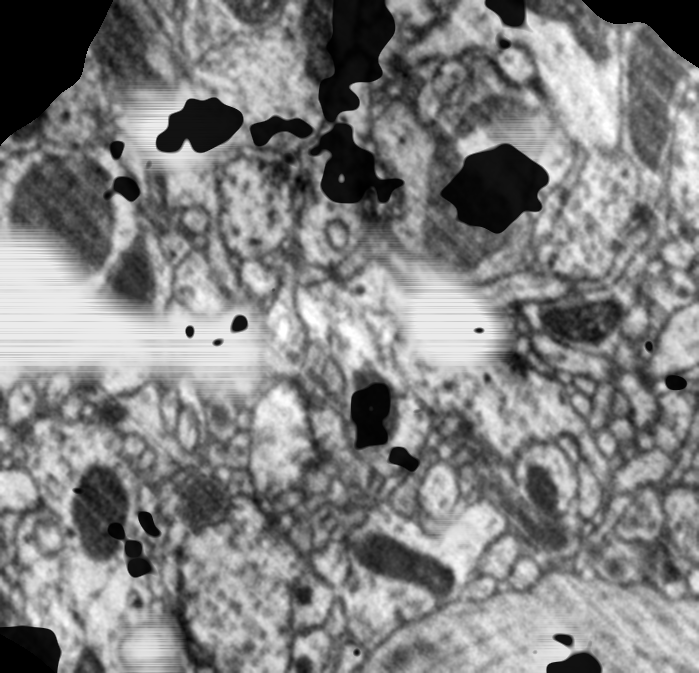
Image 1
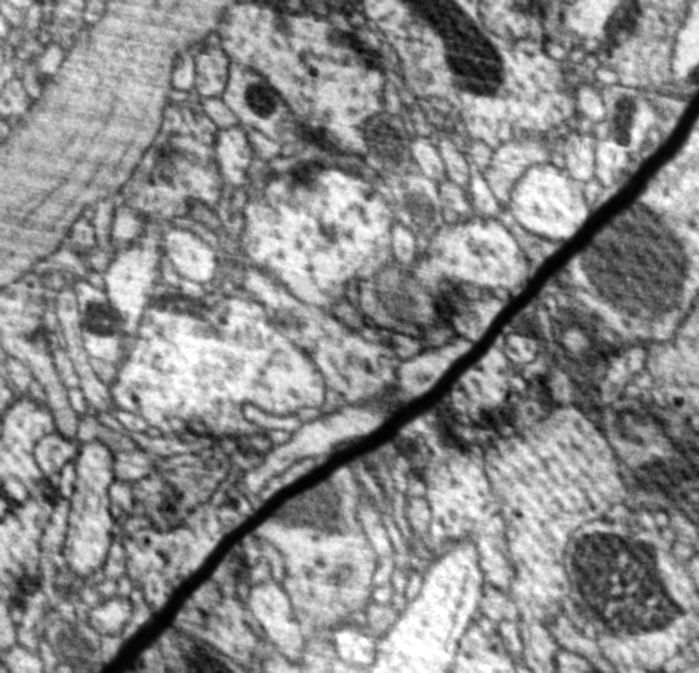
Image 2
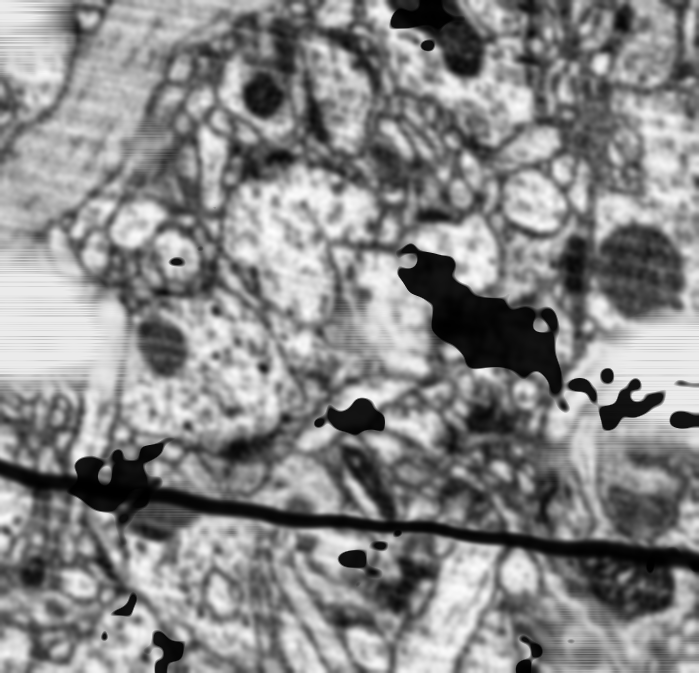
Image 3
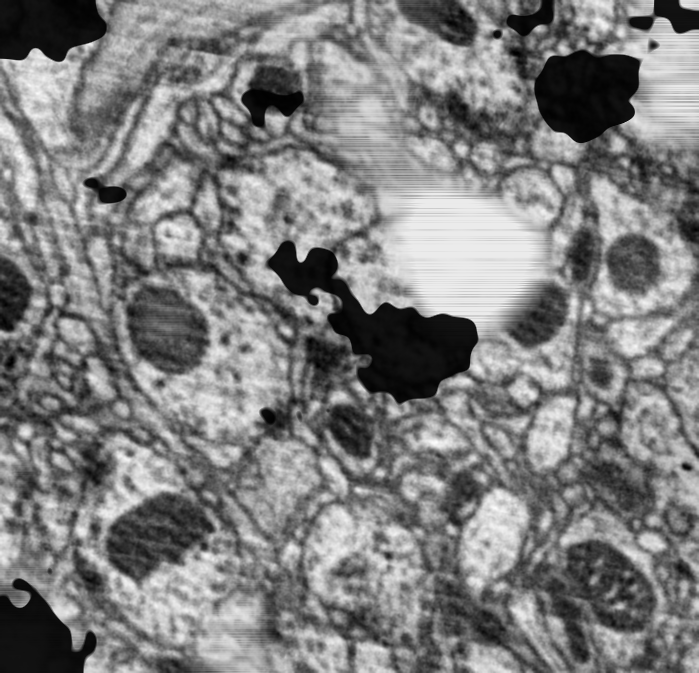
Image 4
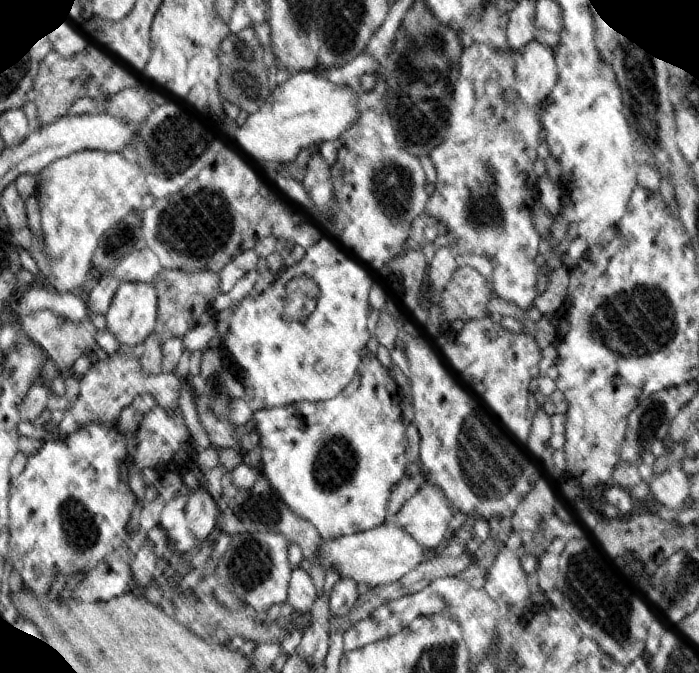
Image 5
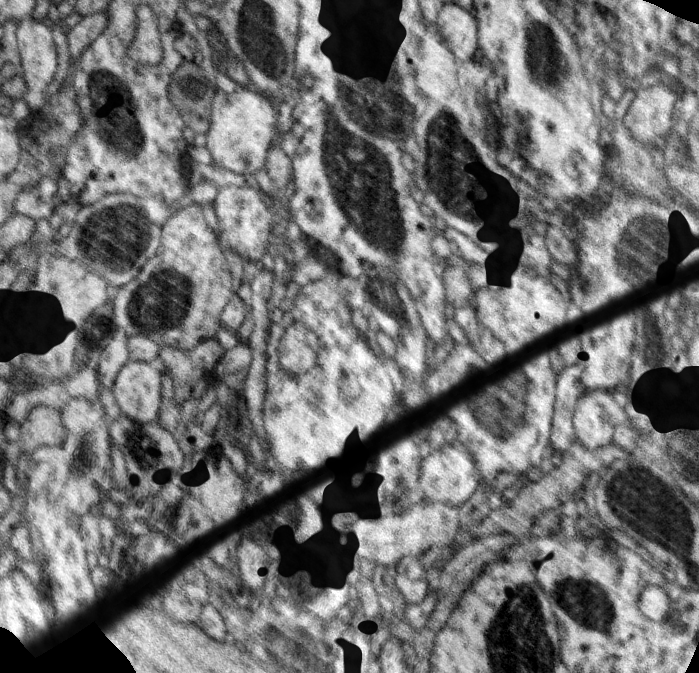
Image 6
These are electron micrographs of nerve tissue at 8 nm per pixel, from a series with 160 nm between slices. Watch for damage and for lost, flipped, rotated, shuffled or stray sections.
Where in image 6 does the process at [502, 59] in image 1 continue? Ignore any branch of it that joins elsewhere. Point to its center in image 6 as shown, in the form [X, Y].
[457, 28]

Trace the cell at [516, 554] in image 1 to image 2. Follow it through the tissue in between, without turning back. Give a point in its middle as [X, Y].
[128, 225]

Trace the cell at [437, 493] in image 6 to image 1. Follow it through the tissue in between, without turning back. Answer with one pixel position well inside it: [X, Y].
[438, 490]

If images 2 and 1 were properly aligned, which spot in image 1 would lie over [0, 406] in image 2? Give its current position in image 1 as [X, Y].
[682, 483]

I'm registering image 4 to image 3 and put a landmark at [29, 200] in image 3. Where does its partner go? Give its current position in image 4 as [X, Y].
[31, 187]

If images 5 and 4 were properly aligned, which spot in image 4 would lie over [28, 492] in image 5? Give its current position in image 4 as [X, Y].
[494, 5]

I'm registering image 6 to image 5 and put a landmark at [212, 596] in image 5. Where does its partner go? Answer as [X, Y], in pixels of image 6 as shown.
[284, 621]

